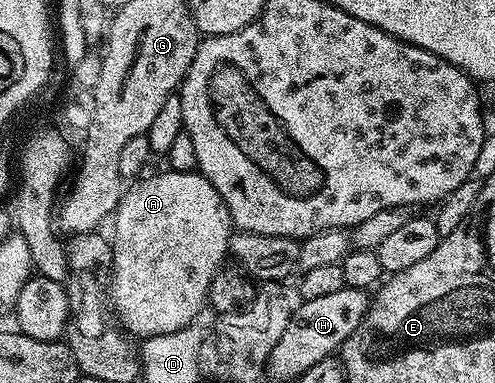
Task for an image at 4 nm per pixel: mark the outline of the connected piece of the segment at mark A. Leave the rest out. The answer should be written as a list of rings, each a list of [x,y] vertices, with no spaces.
[[[198,170],[194,172],[162,171],[157,173],[156,176],[148,175],[146,178],[136,179],[124,191],[123,197],[119,199],[119,205],[117,205],[113,213],[115,236],[113,235],[113,243],[111,245],[109,304],[123,331],[135,338],[146,338],[148,336],[156,336],[157,334],[173,334],[173,330],[181,330],[185,326],[189,326],[189,322],[193,322],[193,318],[197,318],[197,314],[204,311],[207,304],[207,291],[211,285],[211,280],[229,256],[227,247],[229,246],[229,238],[233,231],[233,225],[231,223],[231,215],[221,198],[221,194],[217,194],[217,190],[213,190],[213,186]]]

